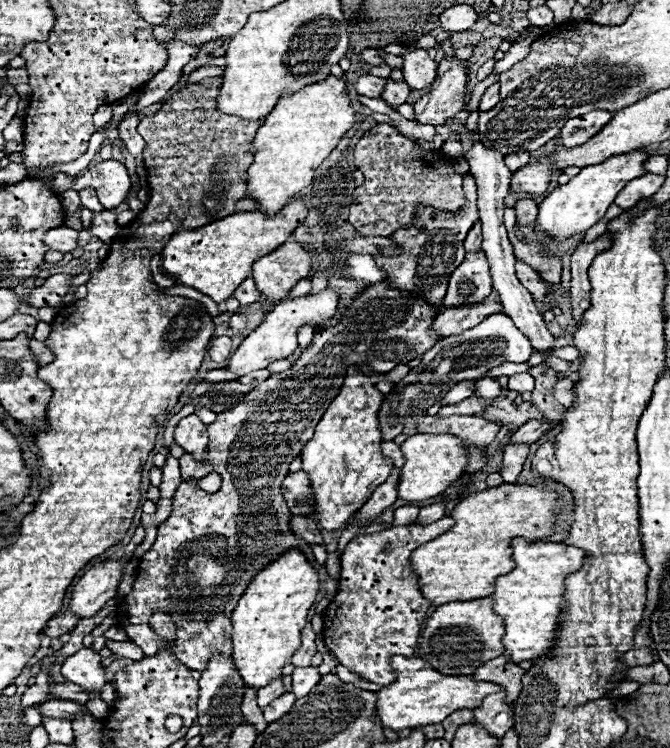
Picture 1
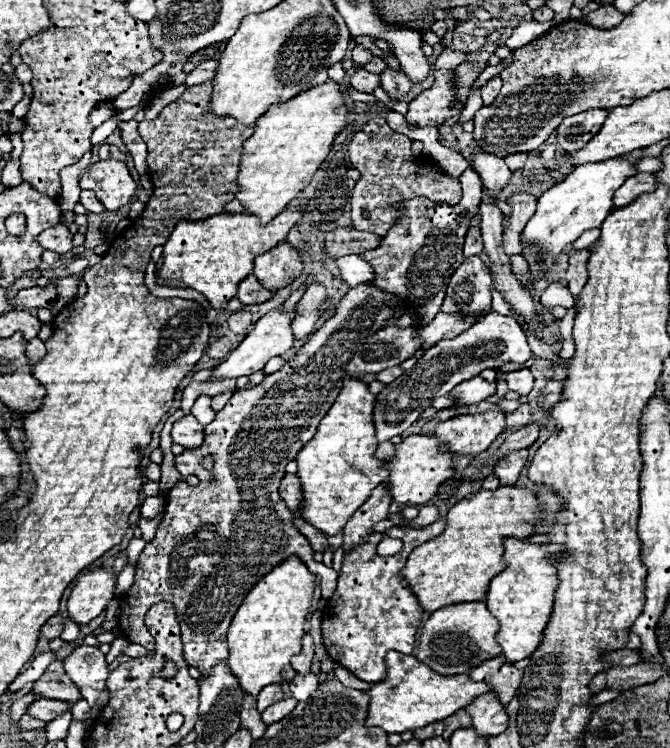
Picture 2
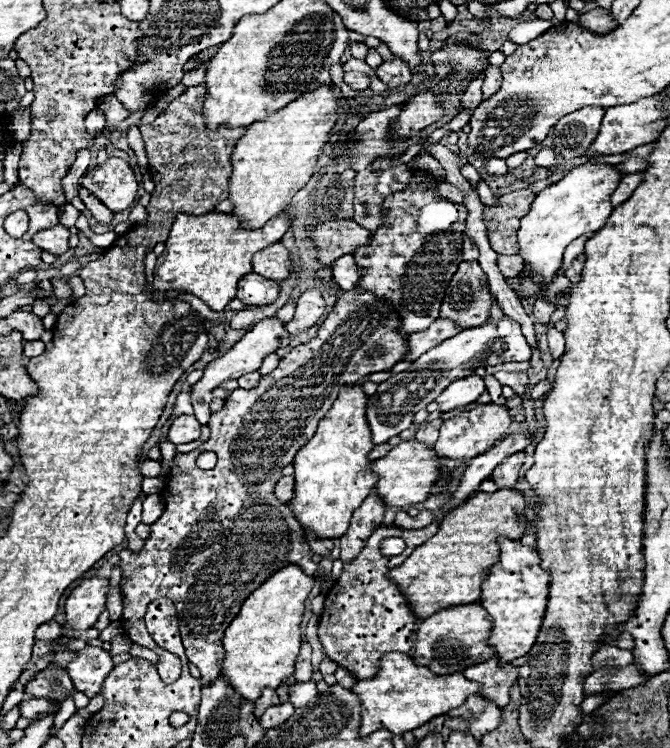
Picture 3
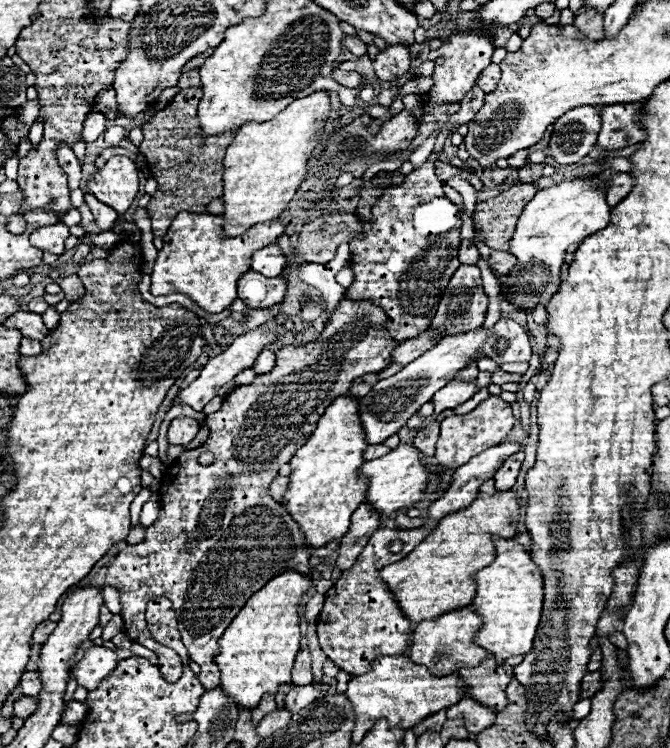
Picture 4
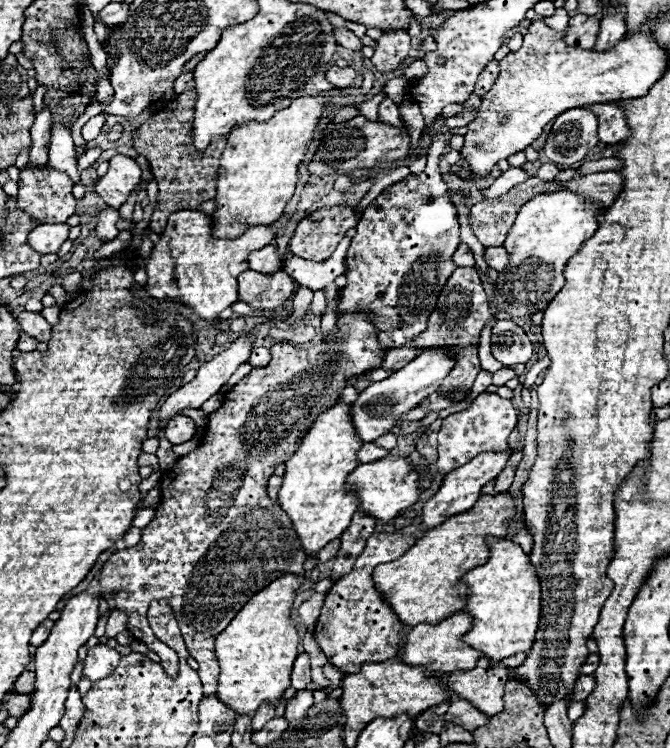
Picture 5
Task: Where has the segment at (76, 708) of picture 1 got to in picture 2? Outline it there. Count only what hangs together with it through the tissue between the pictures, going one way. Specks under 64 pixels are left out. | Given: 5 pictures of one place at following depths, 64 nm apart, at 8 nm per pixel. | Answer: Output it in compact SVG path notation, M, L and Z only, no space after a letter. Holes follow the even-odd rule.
M36 700L36 702L32 702L32 704L26 708L26 712L28 712L30 716L38 718L38 720L50 722L50 720L62 716L64 712L72 710L72 706L74 706L74 704L66 704L66 702L62 702L62 700Z

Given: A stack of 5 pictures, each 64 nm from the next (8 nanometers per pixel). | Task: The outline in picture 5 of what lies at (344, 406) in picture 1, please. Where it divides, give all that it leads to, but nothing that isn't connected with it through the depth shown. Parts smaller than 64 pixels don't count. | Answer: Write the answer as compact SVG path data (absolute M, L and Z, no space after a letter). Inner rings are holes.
M336 402L318 416L296 454L286 462L278 504L290 516L308 556L314 556L328 542L340 538L350 526L352 514L358 510L358 496L350 492L346 476L358 466L360 448L362 440L354 436L354 424L350 424L350 404Z

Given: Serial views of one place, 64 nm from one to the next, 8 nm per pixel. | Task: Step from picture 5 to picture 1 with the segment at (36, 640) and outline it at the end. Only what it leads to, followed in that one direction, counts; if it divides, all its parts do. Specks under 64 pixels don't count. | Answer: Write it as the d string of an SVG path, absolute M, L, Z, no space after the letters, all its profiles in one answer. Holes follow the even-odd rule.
M68 610L66 614L56 616L56 618L52 618L52 620L48 622L46 636L50 636L50 638L60 638L60 636L64 636L64 634L72 632L78 624L80 624L80 620L74 616L74 612L70 612L70 610Z

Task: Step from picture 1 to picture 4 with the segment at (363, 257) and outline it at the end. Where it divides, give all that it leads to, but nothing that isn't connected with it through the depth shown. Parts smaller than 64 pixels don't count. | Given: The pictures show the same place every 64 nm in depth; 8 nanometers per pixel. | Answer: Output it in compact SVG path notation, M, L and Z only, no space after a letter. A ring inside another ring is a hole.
M350 262L336 274L336 282L342 286L342 288L348 288L350 284L352 284L352 280L354 280L354 272L352 272L352 268L350 268Z

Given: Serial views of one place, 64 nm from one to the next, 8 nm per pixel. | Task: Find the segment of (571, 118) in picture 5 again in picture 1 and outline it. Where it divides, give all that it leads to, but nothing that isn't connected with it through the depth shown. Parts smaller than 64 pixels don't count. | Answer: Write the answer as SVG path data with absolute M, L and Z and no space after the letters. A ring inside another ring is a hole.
M594 110L594 112L582 114L574 120L568 120L564 124L564 128L560 130L562 144L566 148L574 148L578 144L584 144L586 140L590 140L590 136L594 136L594 132L598 132L606 126L606 120L610 120L610 116L614 116L614 114L606 112L606 110Z

